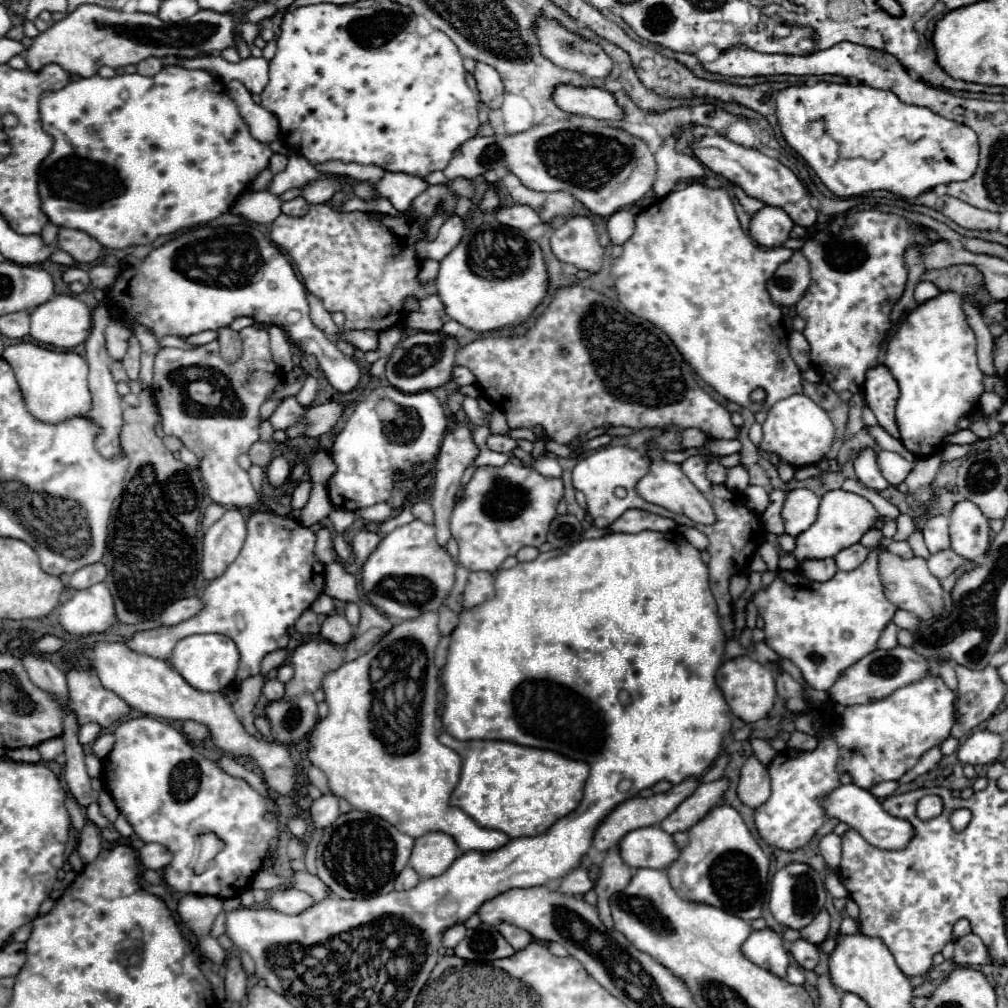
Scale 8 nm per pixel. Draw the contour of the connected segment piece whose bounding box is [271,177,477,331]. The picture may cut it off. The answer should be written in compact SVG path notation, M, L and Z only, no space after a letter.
M463 177L453 179L449 185L431 185L427 191L423 191L411 203L409 211L405 211L397 217L383 215L383 213L361 213L361 211L337 213L329 205L313 205L305 217L281 215L273 223L271 239L281 249L287 249L289 257L293 259L293 263L297 265L297 269L303 277L307 291L313 293L315 297L319 297L323 307L329 313L341 311L345 315L345 319L347 319L347 323L343 327L345 331L363 331L363 329L387 331L405 319L407 299L421 301L427 295L433 295L437 291L435 281L429 281L429 283L419 281L421 265L419 265L419 257L417 257L417 249L415 249L415 245L419 241L427 239L429 221L437 215L439 207L445 209L443 211L445 217L453 215L457 197L473 197L475 189L477 189L477 185L471 179L463 179Z

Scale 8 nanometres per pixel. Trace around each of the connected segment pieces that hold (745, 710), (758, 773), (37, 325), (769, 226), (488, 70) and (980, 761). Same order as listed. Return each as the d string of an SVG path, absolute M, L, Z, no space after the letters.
M735 657L735 659L729 659L727 663L723 663L721 669L717 671L717 685L723 691L723 697L725 697L727 705L731 707L733 715L737 715L745 723L753 723L753 721L767 717L767 713L775 705L773 671L767 665L761 665L751 657Z
M749 757L747 763L741 769L741 779L737 785L739 799L751 807L757 809L769 799L769 771L765 765L761 765L755 757Z
M57 295L31 313L31 337L53 347L71 349L83 343L91 327L91 311L75 295Z
M763 207L757 215L753 215L749 233L757 243L777 247L789 239L791 227L793 219L781 207Z
M477 63L473 75L477 79L477 89L479 89L481 101L489 109L499 109L503 105L503 81L501 81L499 73L485 63Z
M975 731L957 749L957 759L963 765L987 765L993 763L1001 753L1003 737L991 731Z

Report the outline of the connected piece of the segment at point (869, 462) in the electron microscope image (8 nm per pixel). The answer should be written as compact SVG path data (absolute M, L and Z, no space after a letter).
M865 447L857 453L853 467L855 467L855 475L857 475L859 483L863 483L865 487L875 489L875 491L883 491L889 487L889 483L885 481L885 477L881 475L881 469L877 465L877 453L871 447Z

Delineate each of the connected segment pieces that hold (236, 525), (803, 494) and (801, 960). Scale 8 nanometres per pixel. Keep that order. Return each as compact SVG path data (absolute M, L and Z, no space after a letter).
M229 509L213 523L203 537L203 563L201 571L205 579L217 579L237 559L245 543L245 517L239 509Z
M791 489L787 493L781 517L785 521L785 533L799 535L817 519L819 497L809 489Z
M803 939L793 941L789 945L789 953L797 961L797 965L803 967L803 969L813 969L819 961L819 947L809 943L809 941L803 941Z

